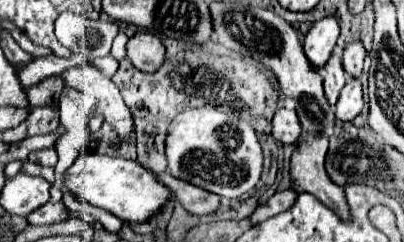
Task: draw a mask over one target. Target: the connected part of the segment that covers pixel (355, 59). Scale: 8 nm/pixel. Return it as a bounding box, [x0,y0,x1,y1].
[342,40,366,78]

